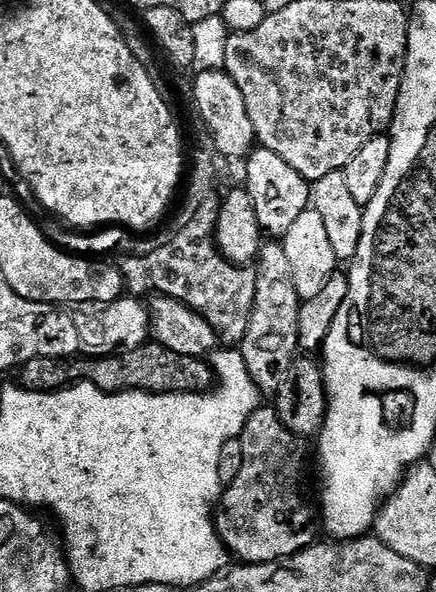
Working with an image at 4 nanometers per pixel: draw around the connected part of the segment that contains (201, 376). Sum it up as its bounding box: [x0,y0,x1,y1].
[19,342,215,392]

